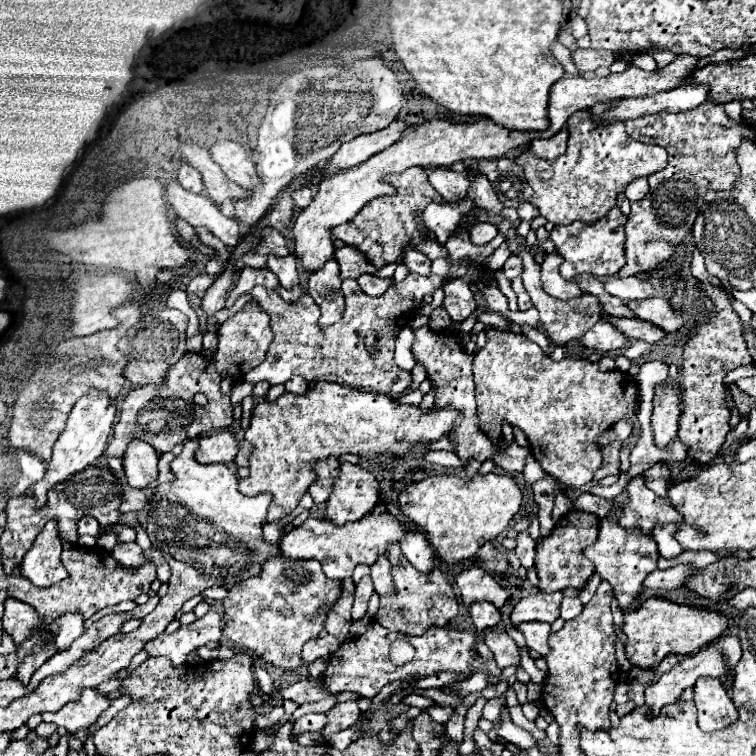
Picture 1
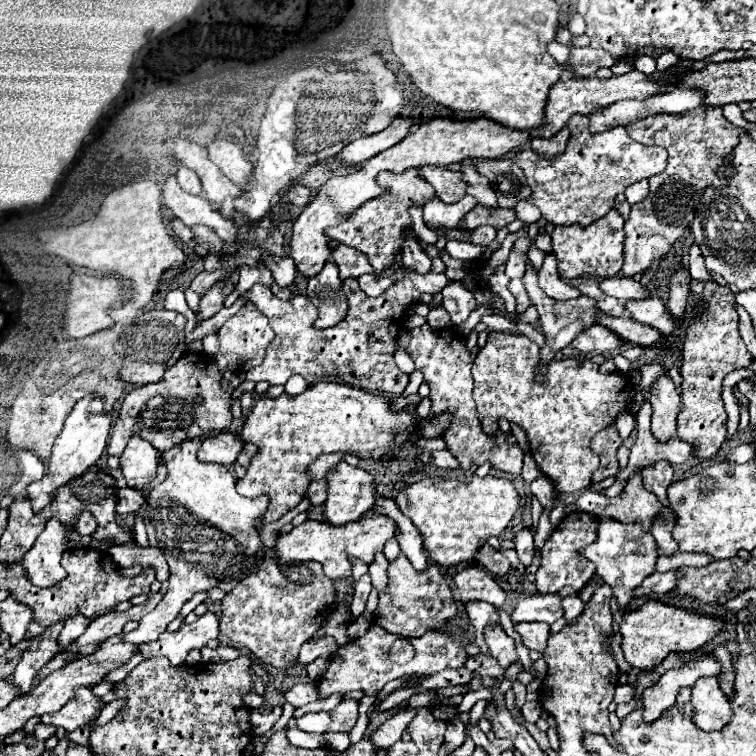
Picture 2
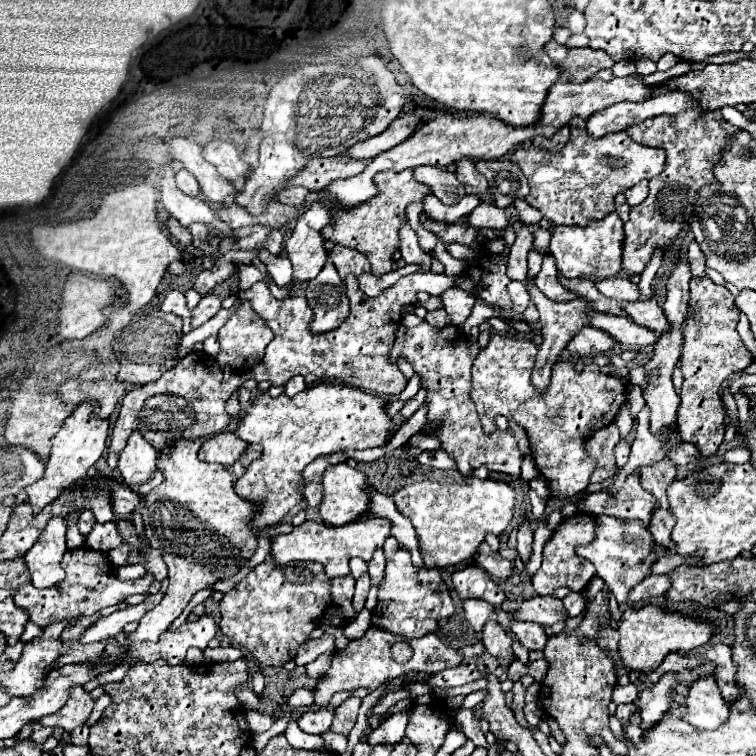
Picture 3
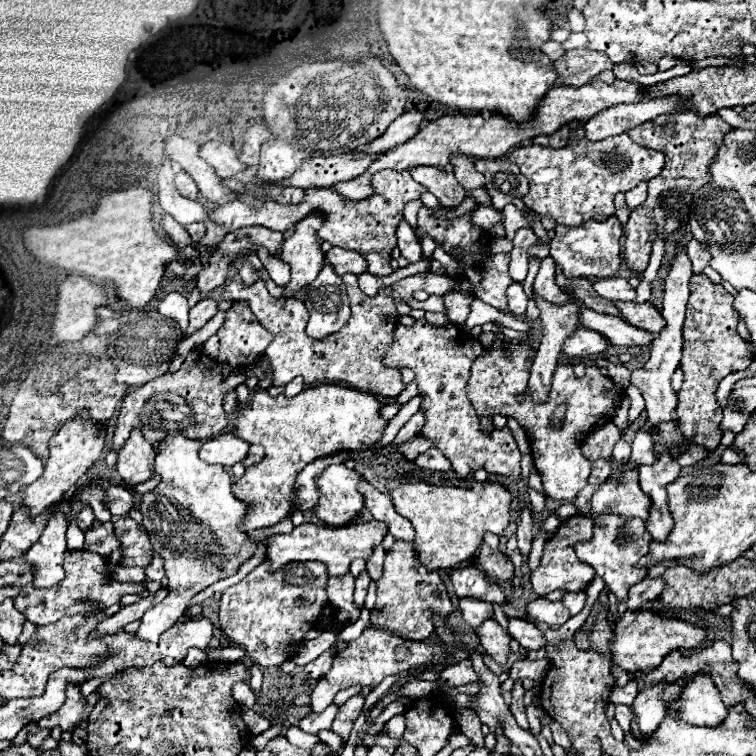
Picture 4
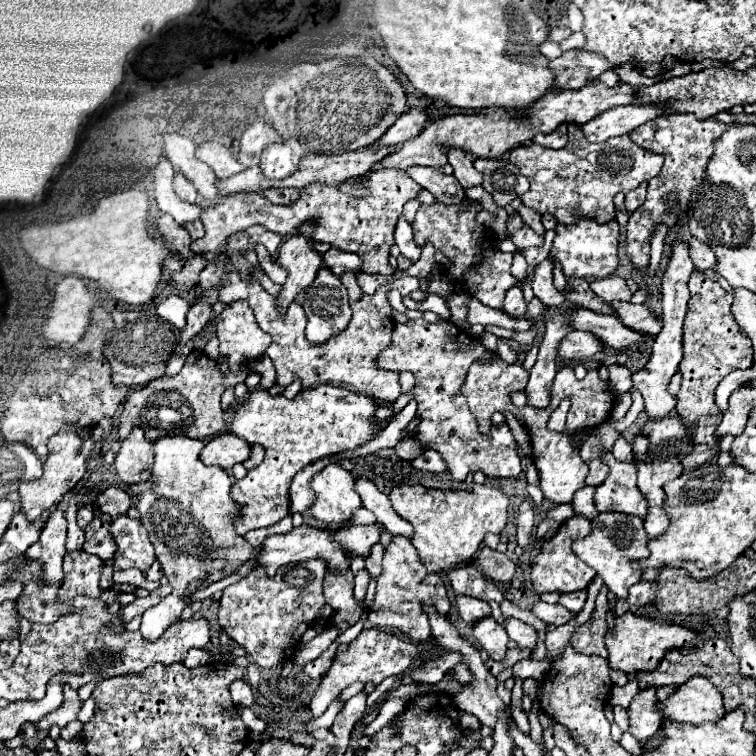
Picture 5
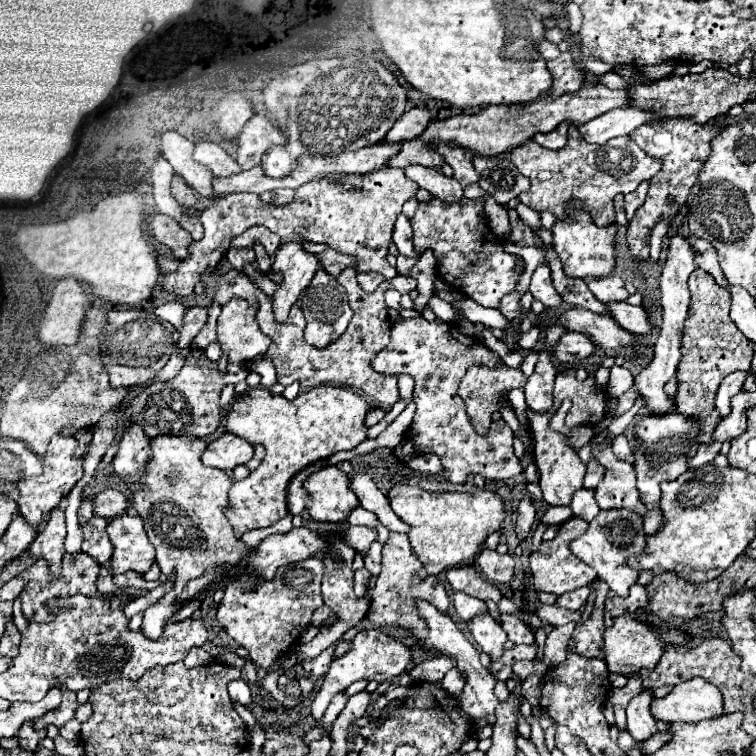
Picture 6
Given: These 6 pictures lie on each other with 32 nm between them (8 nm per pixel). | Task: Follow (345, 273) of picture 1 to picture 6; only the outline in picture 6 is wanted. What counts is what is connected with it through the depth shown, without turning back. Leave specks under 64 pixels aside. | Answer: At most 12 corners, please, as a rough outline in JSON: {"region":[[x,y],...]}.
{"region":[[328,248],[320,264],[328,274],[338,276],[346,268],[356,268],[354,256]]}

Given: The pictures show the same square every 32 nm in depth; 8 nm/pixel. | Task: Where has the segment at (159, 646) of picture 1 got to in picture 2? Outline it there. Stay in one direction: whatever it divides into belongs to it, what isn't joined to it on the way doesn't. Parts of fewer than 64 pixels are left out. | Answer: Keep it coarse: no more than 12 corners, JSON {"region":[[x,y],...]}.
{"region":[[206,612],[176,632],[146,642],[146,658],[166,656],[182,666],[188,652],[220,634],[220,620]]}

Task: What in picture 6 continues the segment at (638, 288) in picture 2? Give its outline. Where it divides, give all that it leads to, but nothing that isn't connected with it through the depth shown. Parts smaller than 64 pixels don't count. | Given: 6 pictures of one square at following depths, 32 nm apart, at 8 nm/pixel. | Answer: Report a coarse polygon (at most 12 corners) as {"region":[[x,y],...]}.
{"region":[[618,276],[596,278],[588,288],[600,302],[628,300]]}

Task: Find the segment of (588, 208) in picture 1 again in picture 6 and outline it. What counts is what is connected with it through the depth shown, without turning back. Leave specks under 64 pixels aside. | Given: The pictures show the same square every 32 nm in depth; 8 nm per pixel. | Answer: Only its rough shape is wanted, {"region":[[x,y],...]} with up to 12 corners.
{"region":[[578,128],[548,150],[510,152],[530,178],[520,202],[558,220],[580,200],[614,222],[614,196],[660,172],[628,136],[588,144]]}

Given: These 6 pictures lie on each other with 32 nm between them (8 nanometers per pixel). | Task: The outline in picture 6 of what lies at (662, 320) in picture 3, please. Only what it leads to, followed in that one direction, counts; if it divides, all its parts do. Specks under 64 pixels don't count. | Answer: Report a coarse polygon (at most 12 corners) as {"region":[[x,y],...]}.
{"region":[[612,302],[610,314],[632,334],[658,332],[644,306]]}

